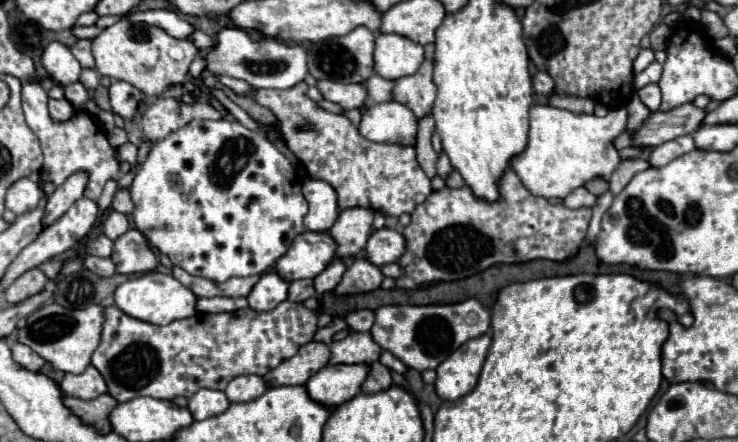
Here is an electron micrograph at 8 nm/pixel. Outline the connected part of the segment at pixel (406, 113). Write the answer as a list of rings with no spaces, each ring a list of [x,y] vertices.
[[[391,100],[365,110],[359,132],[371,142],[415,146],[417,128],[417,116],[405,104]]]

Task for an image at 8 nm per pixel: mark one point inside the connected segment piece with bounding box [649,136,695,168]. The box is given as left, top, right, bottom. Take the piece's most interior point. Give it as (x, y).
(663, 154)

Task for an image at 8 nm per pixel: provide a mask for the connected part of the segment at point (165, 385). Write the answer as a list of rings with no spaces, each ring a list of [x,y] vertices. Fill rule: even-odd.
[[[285,300],[269,312],[257,312],[243,308],[241,312],[223,314],[195,314],[185,320],[175,320],[167,326],[155,326],[149,322],[135,320],[121,312],[117,306],[105,308],[105,328],[101,344],[93,354],[91,364],[105,376],[109,394],[119,402],[129,402],[139,396],[151,396],[159,400],[173,400],[177,396],[193,396],[201,388],[225,390],[225,386],[241,374],[265,376],[269,370],[279,366],[283,360],[297,354],[297,350],[311,342],[317,332],[317,316],[303,304]]]

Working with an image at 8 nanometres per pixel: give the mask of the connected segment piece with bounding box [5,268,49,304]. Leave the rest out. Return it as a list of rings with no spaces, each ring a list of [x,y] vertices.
[[[31,268],[29,272],[25,272],[23,276],[19,276],[7,290],[5,290],[5,296],[7,296],[7,302],[9,304],[17,304],[37,292],[41,292],[45,286],[47,286],[47,276],[43,270],[39,268]]]

